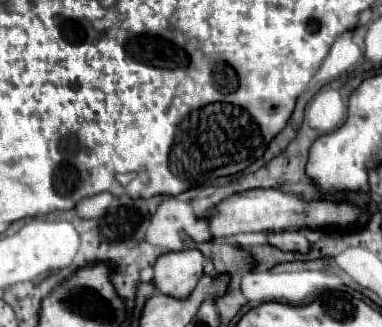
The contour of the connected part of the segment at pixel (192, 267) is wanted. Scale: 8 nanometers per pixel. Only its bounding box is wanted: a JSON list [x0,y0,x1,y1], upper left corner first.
[153,250,203,298]

